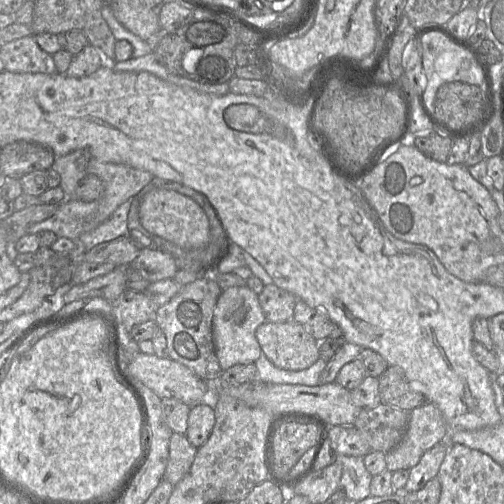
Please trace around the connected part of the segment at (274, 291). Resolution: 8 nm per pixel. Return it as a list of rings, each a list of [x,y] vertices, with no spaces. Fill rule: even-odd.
[[[272,283],[264,285],[258,299],[266,321],[281,323],[293,320],[294,308],[298,299],[292,293]]]

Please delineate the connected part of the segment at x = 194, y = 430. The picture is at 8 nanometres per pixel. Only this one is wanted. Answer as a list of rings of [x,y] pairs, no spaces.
[[[209,400],[191,407],[185,436],[196,448],[203,446],[215,425],[215,411]]]

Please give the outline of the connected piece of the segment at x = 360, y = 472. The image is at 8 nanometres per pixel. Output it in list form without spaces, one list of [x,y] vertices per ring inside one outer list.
[[[338,455],[337,461],[342,466],[340,486],[349,503],[357,503],[370,497],[372,475],[366,469],[363,458]]]

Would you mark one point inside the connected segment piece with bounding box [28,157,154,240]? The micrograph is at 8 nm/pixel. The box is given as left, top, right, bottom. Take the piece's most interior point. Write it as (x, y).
(121, 182)

